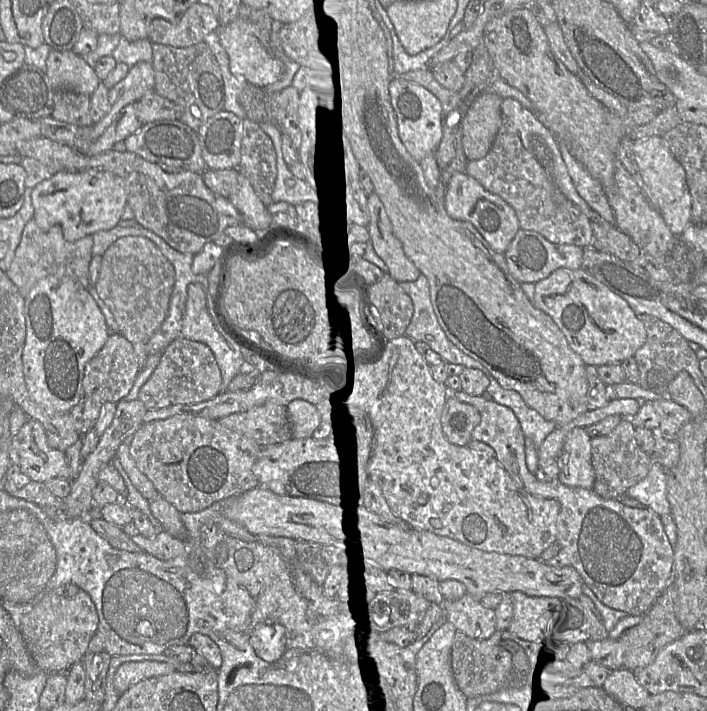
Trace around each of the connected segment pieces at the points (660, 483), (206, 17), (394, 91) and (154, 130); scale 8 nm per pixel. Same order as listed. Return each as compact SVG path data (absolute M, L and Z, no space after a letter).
M653 461L647 476L626 491L626 495L638 500L660 517L671 513L667 499L668 473L658 462Z
M206 4L191 5L177 22L154 18L149 26L148 40L176 48L189 47L204 41L211 32L217 31L219 21Z
M397 77L389 84L389 96L398 135L410 155L420 163L428 154L435 154L443 135L443 109L439 99L425 87Z
M158 120L142 125L124 141L126 151L135 153L148 162L155 163L165 172L191 171L203 174L207 166L202 158L197 132L178 120Z

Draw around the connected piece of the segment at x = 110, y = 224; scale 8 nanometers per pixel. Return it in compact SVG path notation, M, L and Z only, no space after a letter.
M61 171L32 189L33 219L43 231L59 225L64 239L74 242L117 226L127 205L127 196L128 189L125 182L112 173Z

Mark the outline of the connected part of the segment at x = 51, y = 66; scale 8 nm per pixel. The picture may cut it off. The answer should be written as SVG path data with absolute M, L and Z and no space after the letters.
M51 50L46 60L45 72L54 90L72 90L77 93L91 95L100 83L95 71L81 56L70 51Z

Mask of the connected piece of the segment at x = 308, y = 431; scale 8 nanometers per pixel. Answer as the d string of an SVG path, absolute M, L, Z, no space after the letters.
M303 399L292 400L287 405L287 413L293 439L312 437L313 432L321 422L316 405Z

